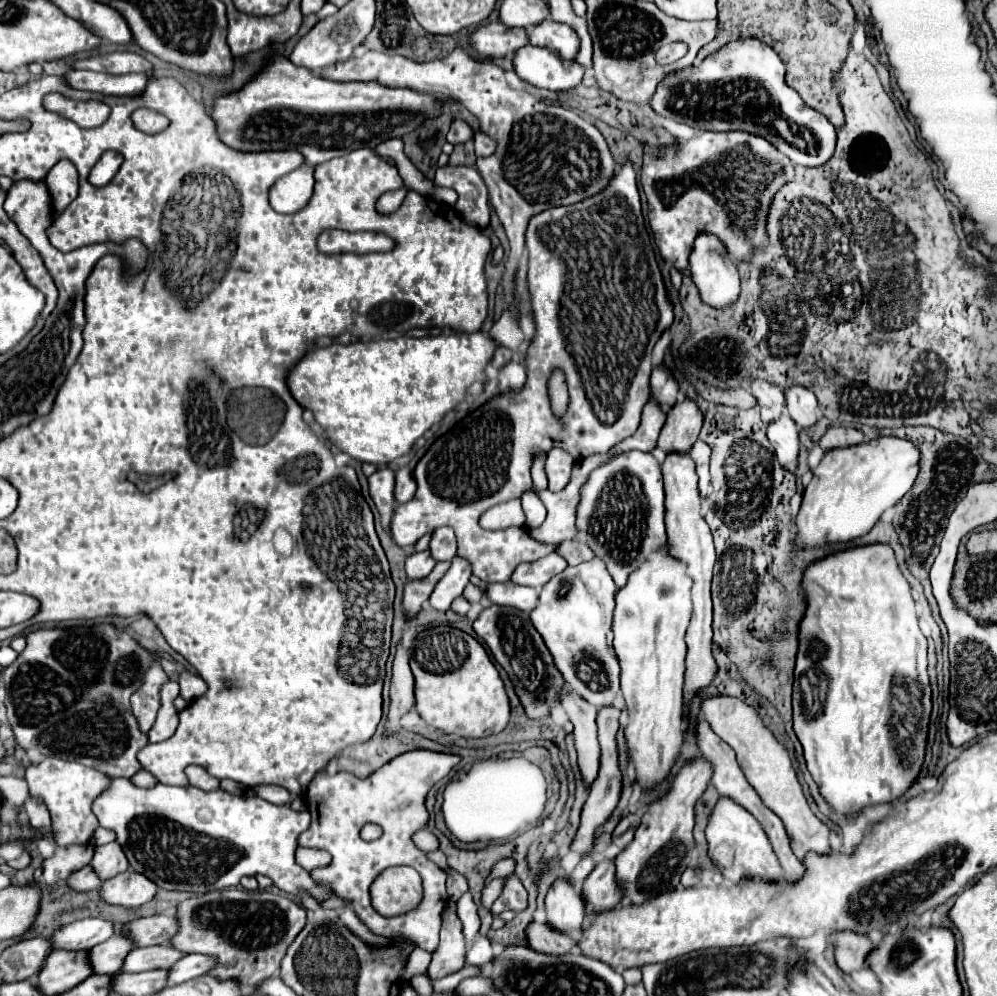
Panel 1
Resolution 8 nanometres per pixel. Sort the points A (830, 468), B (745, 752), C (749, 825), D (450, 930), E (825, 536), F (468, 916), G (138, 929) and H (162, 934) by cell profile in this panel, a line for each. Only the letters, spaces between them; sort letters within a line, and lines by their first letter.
A E
B
C
D
F
G H

